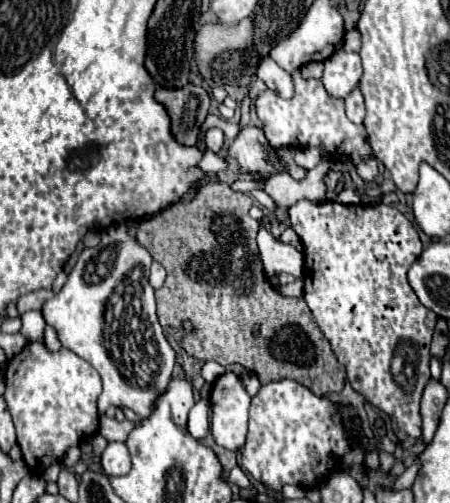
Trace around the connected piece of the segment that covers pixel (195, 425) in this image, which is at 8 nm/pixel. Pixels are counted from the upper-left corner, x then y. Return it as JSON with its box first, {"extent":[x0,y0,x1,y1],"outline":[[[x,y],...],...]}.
{"extent":[187,399,209,439],"outline":[[[199,399],[189,411],[187,429],[195,439],[203,439],[209,433],[209,403]]]}

